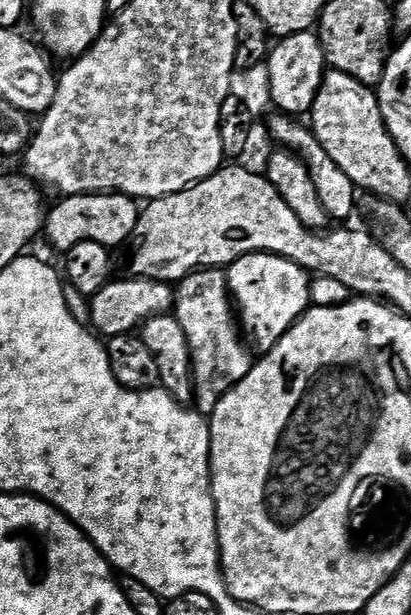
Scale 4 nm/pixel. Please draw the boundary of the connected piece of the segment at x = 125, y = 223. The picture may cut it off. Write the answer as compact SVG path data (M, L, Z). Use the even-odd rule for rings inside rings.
M72 194L58 199L55 207L45 214L45 238L60 252L72 250L85 240L93 240L108 248L119 248L137 228L140 207L136 199L126 194ZM116 246L116 247L115 247Z

